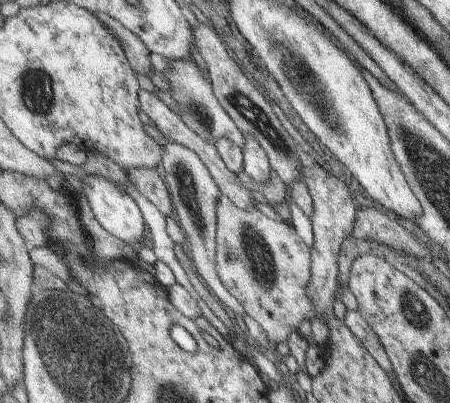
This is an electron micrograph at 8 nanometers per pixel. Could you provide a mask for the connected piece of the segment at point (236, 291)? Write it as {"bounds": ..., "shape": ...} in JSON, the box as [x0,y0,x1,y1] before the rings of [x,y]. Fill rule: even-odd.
{"bounds":[218,195,314,345],"shape":[[[222,195],[218,201],[218,260],[222,280],[229,291],[241,301],[247,314],[263,325],[275,345],[287,343],[301,323],[313,319],[314,305],[307,295],[307,284],[311,279],[310,247],[303,241],[299,231],[292,223],[273,219],[257,208],[242,208],[228,195]]]}

